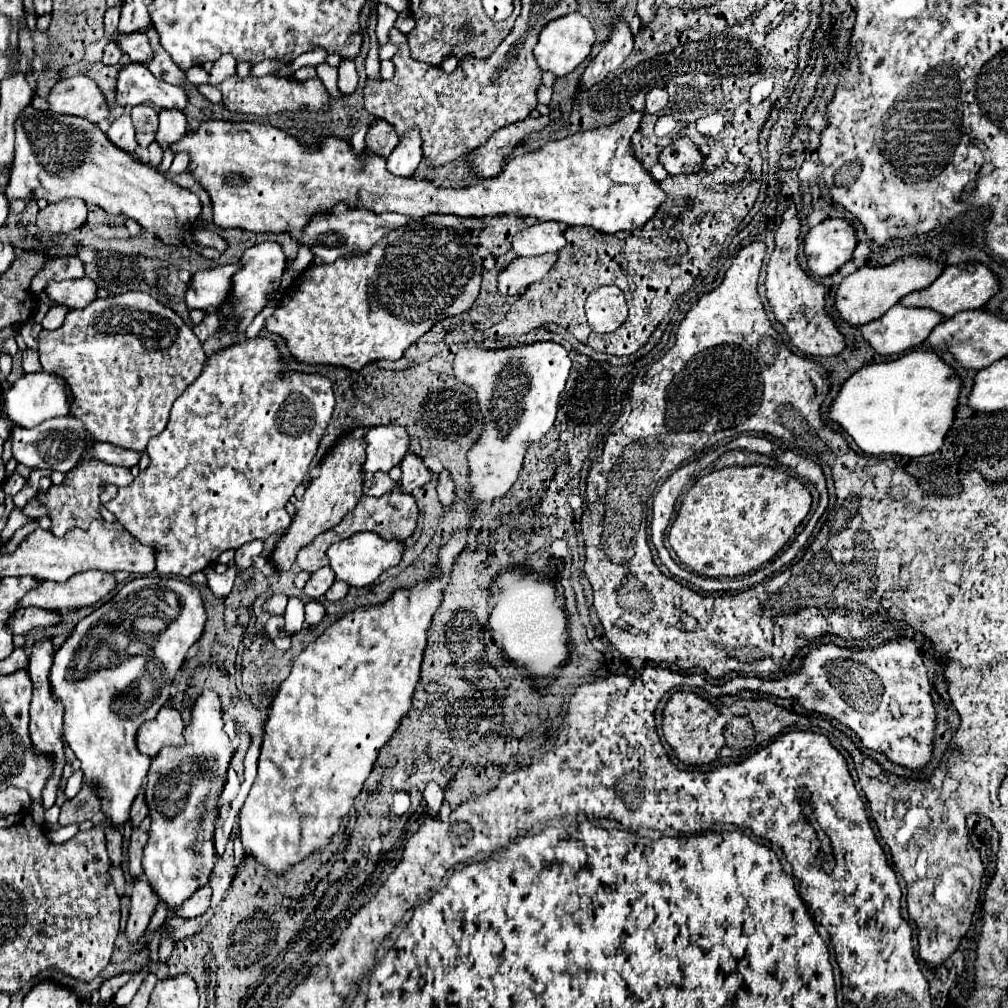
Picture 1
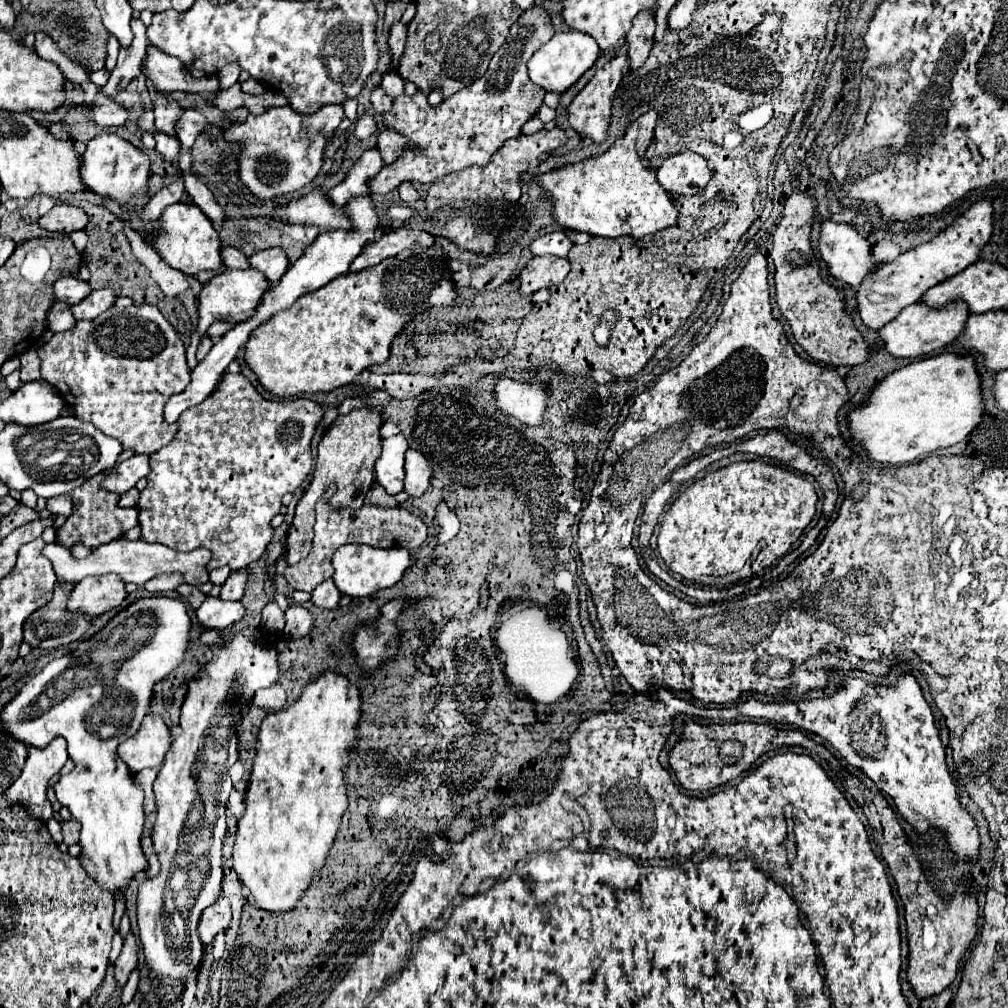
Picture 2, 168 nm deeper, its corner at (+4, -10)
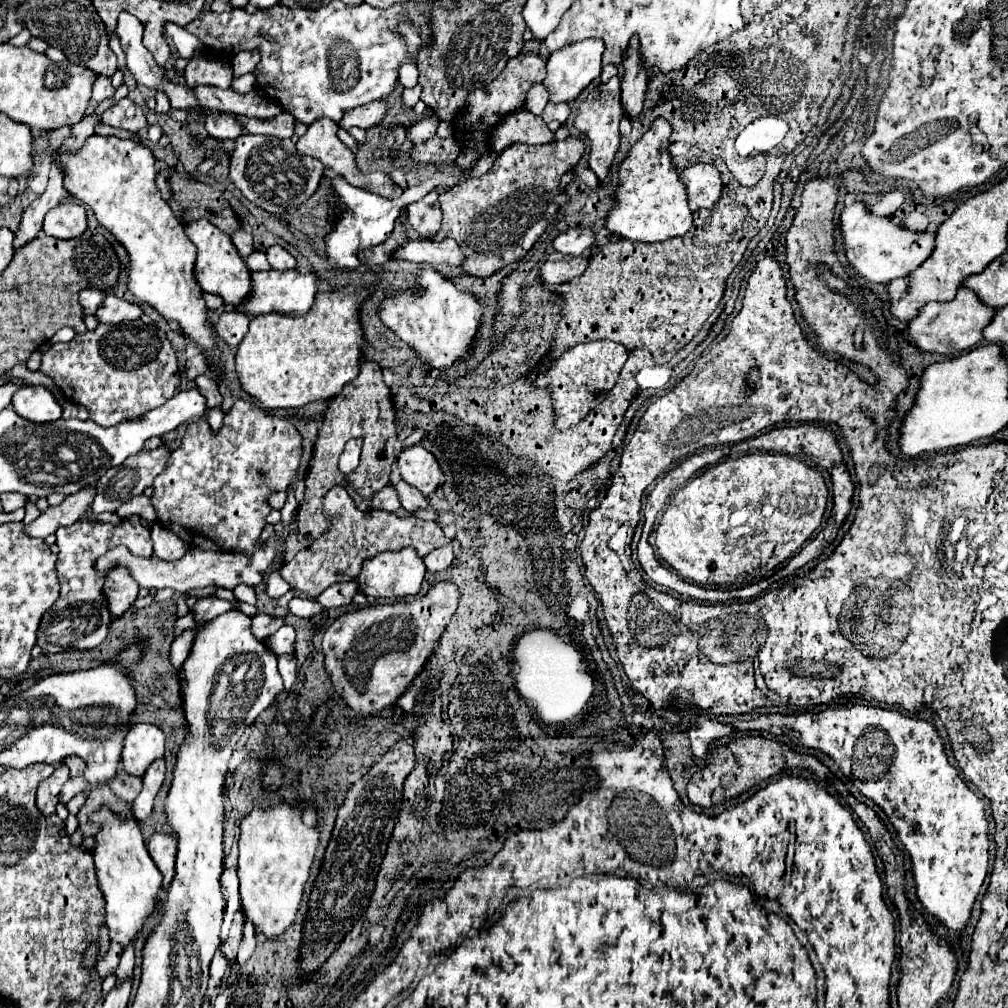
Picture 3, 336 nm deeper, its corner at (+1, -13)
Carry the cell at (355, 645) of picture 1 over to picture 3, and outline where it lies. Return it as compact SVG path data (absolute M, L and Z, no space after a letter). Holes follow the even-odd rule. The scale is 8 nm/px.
M278 804L270 810L252 810L240 824L240 840L238 840L238 880L240 880L240 900L244 916L254 924L256 932L266 938L280 936L292 922L302 900L304 884L310 876L310 866L318 848L318 826L306 826L302 822L302 812L298 804Z

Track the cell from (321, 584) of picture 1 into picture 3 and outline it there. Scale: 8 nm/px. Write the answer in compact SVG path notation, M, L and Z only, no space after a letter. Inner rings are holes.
M354 582L332 584L316 600L322 604L322 608L340 608L340 606L348 606L356 592L358 592L358 588Z

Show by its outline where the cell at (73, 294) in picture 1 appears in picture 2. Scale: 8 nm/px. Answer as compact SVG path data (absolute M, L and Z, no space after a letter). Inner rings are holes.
M97 289L91 291L85 301L79 301L77 305L69 305L75 319L93 319L99 317L103 311L107 311L115 303L115 295L109 289Z

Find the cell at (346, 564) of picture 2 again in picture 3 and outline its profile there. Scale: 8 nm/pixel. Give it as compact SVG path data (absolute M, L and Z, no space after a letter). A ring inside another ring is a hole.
M404 548L400 552L382 552L382 554L366 560L356 582L360 584L360 592L366 596L396 600L396 598L404 598L404 596L416 596L420 592L424 572L426 572L426 566L424 566L422 558L412 548Z

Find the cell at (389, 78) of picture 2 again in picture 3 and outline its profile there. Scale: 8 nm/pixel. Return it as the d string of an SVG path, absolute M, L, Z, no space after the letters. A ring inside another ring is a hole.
M420 86L406 88L406 90L404 90L404 94L402 94L402 100L404 100L404 104L406 104L408 108L414 108L414 104L420 100L420 92L422 92L422 88L420 88Z

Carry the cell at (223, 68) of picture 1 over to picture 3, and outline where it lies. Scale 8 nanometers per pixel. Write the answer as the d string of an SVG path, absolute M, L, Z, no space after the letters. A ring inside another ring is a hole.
M254 48L254 50L244 50L244 52L238 52L234 58L232 58L232 70L234 70L234 76L242 76L242 74L248 74L248 72L254 72L254 68L258 66L260 62L260 48Z

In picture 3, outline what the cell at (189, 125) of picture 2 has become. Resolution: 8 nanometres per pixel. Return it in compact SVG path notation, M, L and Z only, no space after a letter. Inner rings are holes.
M212 112L212 114L208 114L206 130L216 140L226 140L226 138L236 140L244 132L242 126L238 124L236 116L234 114L226 114L226 112Z

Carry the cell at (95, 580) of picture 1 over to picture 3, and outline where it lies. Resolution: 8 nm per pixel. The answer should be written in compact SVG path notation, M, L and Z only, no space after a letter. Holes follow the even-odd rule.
M124 568L110 570L110 574L106 576L106 584L104 584L104 594L108 598L110 612L114 616L122 616L136 600L138 590L140 586L136 584L136 580L132 580L128 570Z

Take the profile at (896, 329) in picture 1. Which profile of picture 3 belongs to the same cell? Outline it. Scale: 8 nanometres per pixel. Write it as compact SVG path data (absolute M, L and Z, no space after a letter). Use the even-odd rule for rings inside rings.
M960 286L958 296L950 302L928 302L920 314L910 320L908 324L908 334L910 334L910 342L916 344L918 348L926 350L926 352L938 352L944 356L950 354L958 354L962 350L970 350L972 346L976 346L978 342L982 342L982 330L986 328L986 324L992 320L992 316L996 314L996 310L984 302L980 302L980 298L976 296L976 292L972 292L970 288Z

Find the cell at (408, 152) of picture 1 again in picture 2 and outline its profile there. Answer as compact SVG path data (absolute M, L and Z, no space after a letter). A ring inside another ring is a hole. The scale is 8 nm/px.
M403 181L397 189L399 189L399 195L401 195L401 201L405 201L405 203L419 199L417 189L415 189L415 187L413 187L413 183L409 183L409 181Z

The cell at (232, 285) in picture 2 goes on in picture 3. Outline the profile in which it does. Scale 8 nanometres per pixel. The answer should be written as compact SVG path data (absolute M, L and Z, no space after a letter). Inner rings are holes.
M292 268L288 272L276 272L276 270L252 272L252 294L244 302L244 306L238 308L238 312L244 312L250 318L260 314L270 314L270 312L282 314L282 316L302 316L312 308L316 292L318 292L316 274L312 272L300 274L298 268Z

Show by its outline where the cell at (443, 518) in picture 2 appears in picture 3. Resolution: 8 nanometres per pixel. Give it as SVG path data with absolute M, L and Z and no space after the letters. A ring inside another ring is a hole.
M448 544L444 548L432 550L424 558L424 564L426 564L428 572L442 572L442 570L446 570L452 564L452 560L454 560L454 552L452 552L452 544Z

